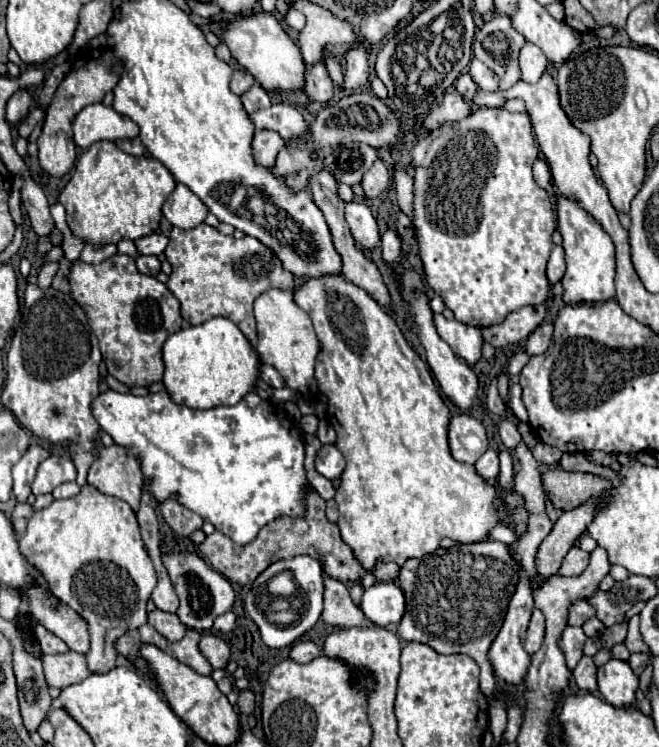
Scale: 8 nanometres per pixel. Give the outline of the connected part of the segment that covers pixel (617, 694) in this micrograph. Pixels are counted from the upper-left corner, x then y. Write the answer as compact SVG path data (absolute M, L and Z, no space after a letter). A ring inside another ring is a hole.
M611 658L605 666L597 670L597 684L601 696L615 708L635 706L635 692L639 688L639 678L633 674L627 662Z

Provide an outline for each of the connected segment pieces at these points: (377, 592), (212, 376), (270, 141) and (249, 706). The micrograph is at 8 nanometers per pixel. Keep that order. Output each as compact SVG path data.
M375 582L371 588L365 588L359 608L363 610L367 620L371 620L375 626L391 628L389 624L399 624L399 620L405 612L405 598L403 598L401 588L397 588L395 582Z
M211 318L199 326L189 326L171 334L163 344L163 386L175 404L189 408L215 408L237 404L249 388L255 388L259 356L229 318Z
M259 130L253 138L253 156L263 166L275 166L279 150L285 146L285 140L273 130Z
M243 690L243 692L239 694L237 706L239 706L239 710L241 710L243 714L249 714L249 712L255 708L255 696L253 696L253 692L251 692L251 690Z

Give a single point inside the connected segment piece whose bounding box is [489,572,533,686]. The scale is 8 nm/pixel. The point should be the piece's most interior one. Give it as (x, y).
(510, 662)

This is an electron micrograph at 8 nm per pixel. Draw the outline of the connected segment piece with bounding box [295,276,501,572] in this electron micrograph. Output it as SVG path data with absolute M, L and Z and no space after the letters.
M329 276L329 280L305 280L305 284L295 292L295 304L299 308L303 308L311 316L315 334L317 334L319 344L321 344L321 354L319 354L319 360L315 364L315 378L319 382L321 392L329 398L329 414L331 416L327 416L327 418L329 418L331 426L337 432L335 446L339 448L339 452L347 460L345 472L341 476L341 484L339 484L337 494L335 494L335 502L337 502L337 508L339 508L339 522L337 522L337 526L339 526L343 542L347 546L351 546L351 550L353 550L355 558L361 562L361 566L367 572L375 570L377 560L383 560L383 562L391 560L391 562L397 562L399 566L403 566L407 558L421 558L425 554L435 552L439 548L439 542L443 538L451 538L451 540L461 542L461 544L473 544L473 542L485 542L485 540L489 540L491 528L495 528L501 522L501 516L495 510L497 490L495 490L495 486L489 486L477 474L477 470L471 464L457 462L451 456L451 452L449 452L449 440L447 440L447 426L449 426L449 420L451 420L449 408L447 408L445 400L441 398L441 394L439 394L439 390L435 386L435 380L431 378L431 372L429 372L427 364L407 344L407 340L403 338L403 334L397 328L397 324L393 322L393 318L365 290L357 288L355 284L351 284L343 276Z

